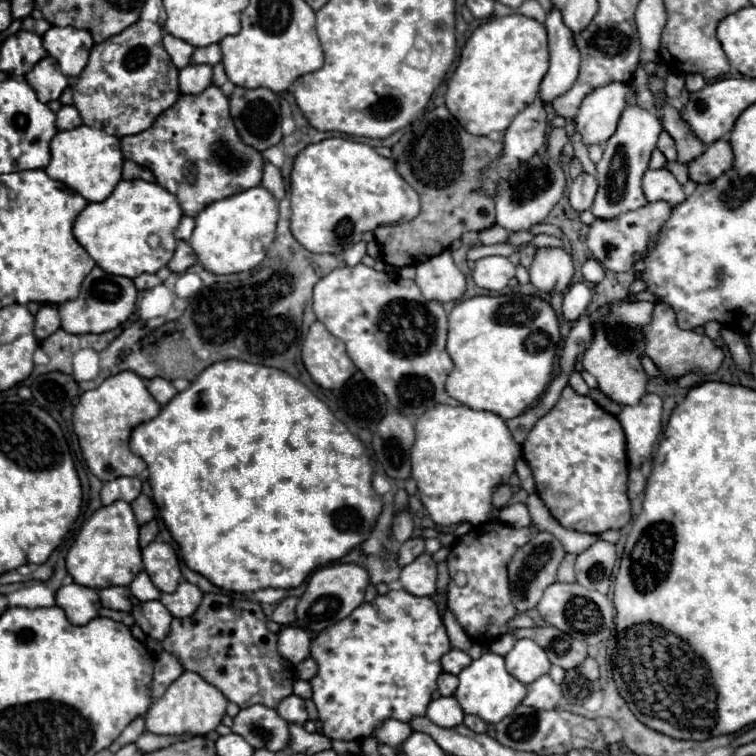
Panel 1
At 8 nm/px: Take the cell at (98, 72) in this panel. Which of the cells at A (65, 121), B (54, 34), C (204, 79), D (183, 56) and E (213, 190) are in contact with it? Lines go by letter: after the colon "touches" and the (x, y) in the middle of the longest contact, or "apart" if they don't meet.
A: touches (78, 113)
B: touches (85, 63)
C: touches (177, 81)
D: touches (168, 53)
E: touches (153, 121)

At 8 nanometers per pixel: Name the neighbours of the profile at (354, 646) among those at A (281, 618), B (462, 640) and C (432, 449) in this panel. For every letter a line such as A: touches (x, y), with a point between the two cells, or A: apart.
A: apart
B: touches (446, 632)
C: apart

